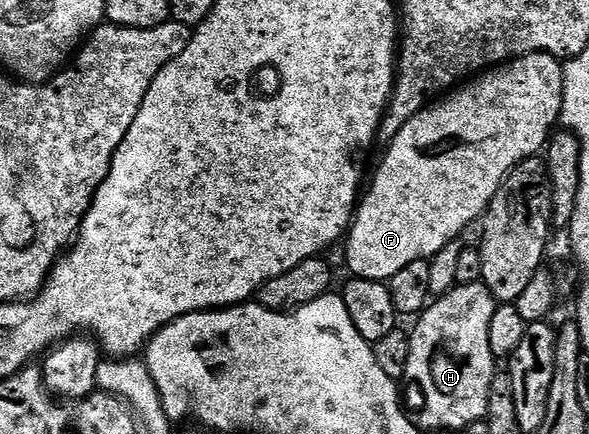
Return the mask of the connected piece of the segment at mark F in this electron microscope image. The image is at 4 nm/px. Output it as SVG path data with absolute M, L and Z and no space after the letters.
M525 53L522 57L515 57L503 64L487 68L477 75L471 76L465 83L449 90L445 95L431 100L404 127L400 127L397 135L385 146L386 154L382 157L382 166L374 173L370 181L370 190L365 190L364 196L356 206L353 221L344 238L346 245L346 265L355 277L372 279L373 281L389 282L396 271L408 267L408 263L416 263L434 257L444 247L448 247L456 239L461 238L462 232L470 224L477 222L482 214L490 207L490 200L496 195L496 191L502 185L510 172L526 157L532 157L543 152L544 146L549 142L551 133L555 132L562 115L562 96L564 95L564 75L562 74L563 62L553 57L550 53Z

